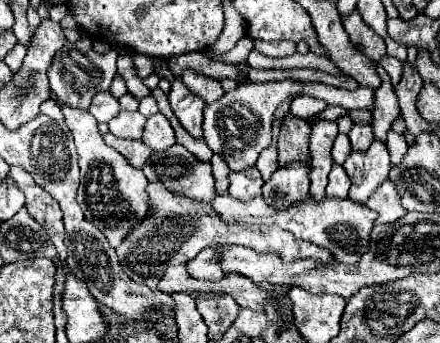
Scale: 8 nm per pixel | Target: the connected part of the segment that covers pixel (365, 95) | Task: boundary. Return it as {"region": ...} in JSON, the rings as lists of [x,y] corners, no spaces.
{"region":[[[268,81],[268,83],[240,83],[234,91],[224,93],[218,101],[206,105],[204,109],[204,141],[210,145],[214,153],[222,153],[230,171],[242,171],[256,163],[262,149],[266,149],[272,141],[272,123],[274,113],[282,101],[292,101],[298,95],[312,95],[330,105],[338,105],[344,109],[372,109],[374,105],[374,89],[358,87],[356,91],[336,89],[332,85],[314,83],[314,81]]]}

